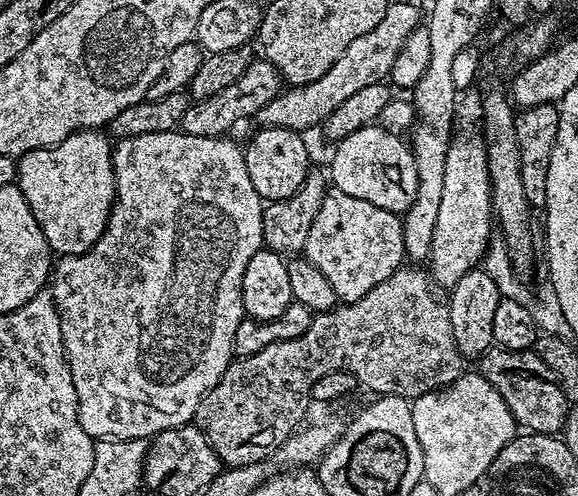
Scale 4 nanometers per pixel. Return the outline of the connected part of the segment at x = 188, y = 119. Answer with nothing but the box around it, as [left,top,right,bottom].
[179,58,283,137]

